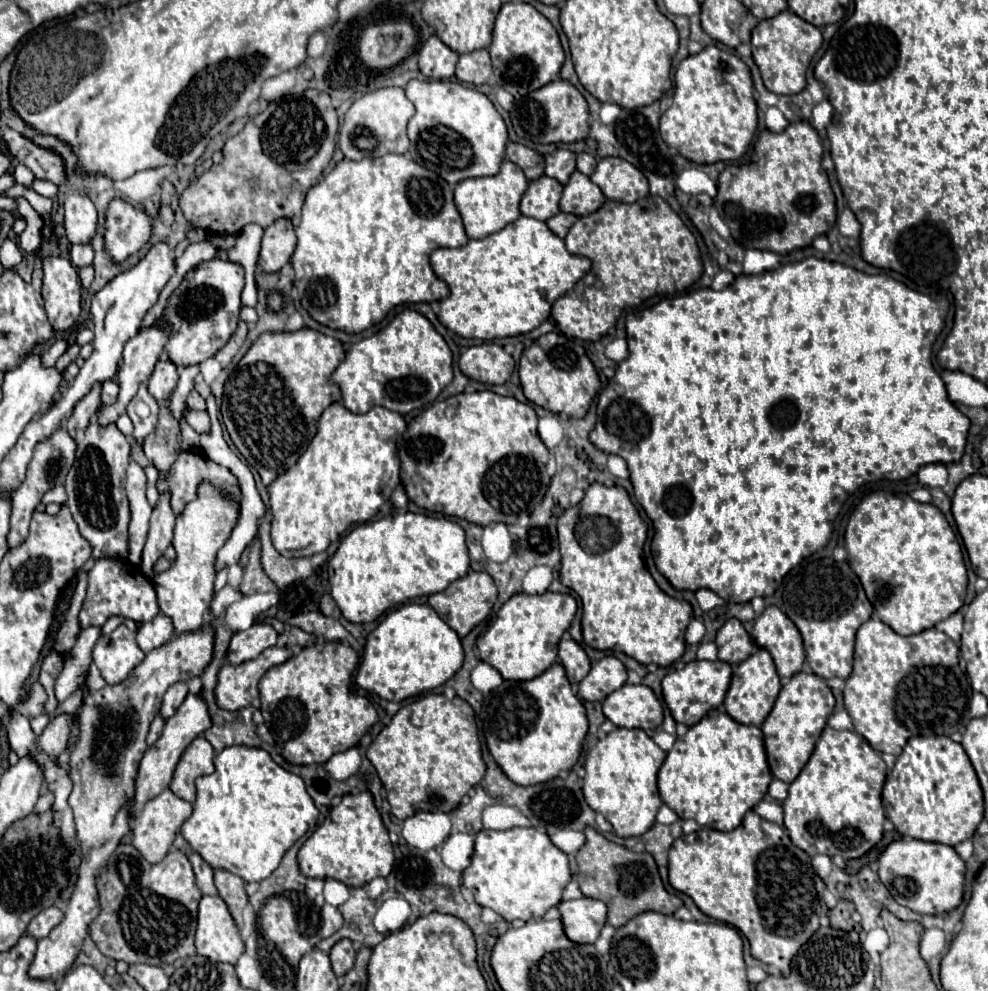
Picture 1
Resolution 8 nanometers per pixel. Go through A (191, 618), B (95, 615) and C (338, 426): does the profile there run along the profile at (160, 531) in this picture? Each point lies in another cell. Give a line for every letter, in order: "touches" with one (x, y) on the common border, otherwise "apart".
A: touches (173, 530)
B: touches (144, 573)
C: apart

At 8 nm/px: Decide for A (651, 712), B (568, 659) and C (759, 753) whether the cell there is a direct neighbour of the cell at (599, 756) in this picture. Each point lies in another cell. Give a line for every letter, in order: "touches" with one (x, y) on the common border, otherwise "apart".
A: touches (634, 728)
B: apart
C: touches (656, 779)

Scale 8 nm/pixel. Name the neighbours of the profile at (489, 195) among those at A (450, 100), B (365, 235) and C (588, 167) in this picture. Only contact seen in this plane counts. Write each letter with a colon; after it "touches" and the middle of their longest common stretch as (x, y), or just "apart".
A: touches (481, 176)
B: touches (459, 214)
C: apart

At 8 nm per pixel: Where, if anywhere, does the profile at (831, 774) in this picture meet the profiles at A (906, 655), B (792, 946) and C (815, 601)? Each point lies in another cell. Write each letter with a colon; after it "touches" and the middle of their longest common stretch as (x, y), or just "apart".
A: touches (866, 740)
B: touches (794, 843)
C: apart

